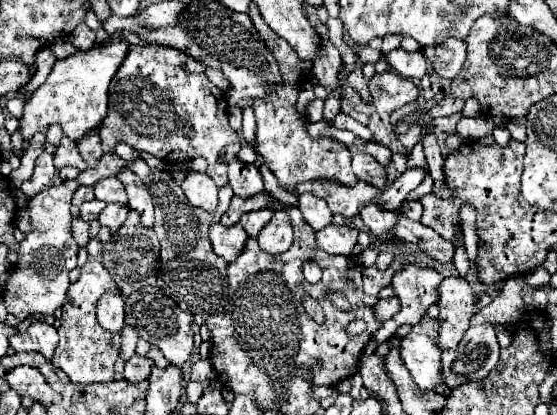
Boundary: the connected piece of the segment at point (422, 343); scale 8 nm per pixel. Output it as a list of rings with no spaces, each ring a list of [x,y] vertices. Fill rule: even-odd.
[[[425,315],[407,337],[401,339],[399,351],[405,367],[419,389],[435,389],[435,393],[449,395],[451,387],[443,385],[441,377],[441,349],[435,345],[439,337],[439,321]]]

